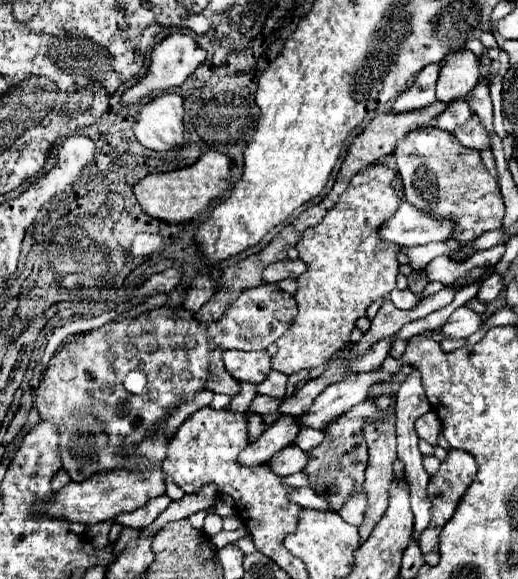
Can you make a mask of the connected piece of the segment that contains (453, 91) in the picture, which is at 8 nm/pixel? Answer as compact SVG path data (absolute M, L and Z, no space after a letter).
M455 52L441 64L441 76L437 80L437 100L451 104L457 100L469 100L481 78L479 60L471 52Z

